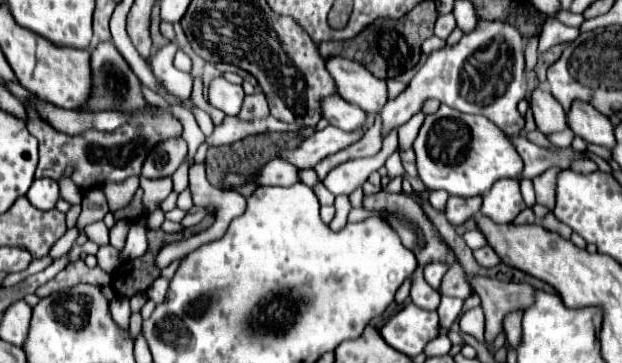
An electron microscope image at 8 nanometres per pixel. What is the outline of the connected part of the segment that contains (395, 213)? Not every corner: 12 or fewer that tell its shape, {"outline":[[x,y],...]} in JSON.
{"outline":[[404,193],[364,195],[414,251],[418,265],[458,261],[422,207]]}

